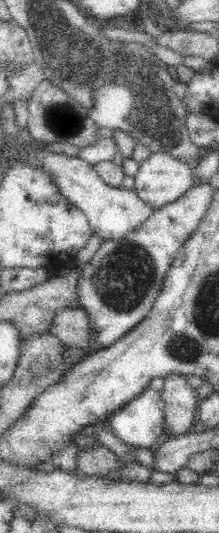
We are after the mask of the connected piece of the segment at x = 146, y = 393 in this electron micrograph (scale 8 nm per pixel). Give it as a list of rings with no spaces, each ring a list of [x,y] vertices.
[[[145,387],[136,397],[124,402],[116,411],[106,416],[106,423],[111,432],[125,444],[147,449],[162,435],[164,404],[162,393]]]

